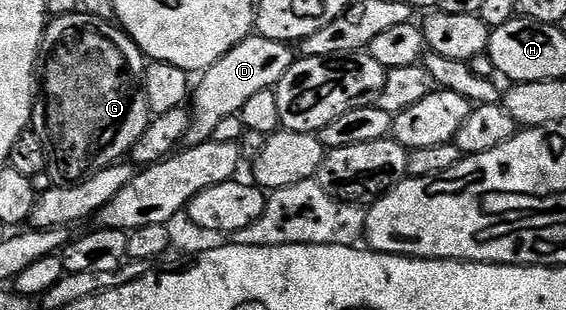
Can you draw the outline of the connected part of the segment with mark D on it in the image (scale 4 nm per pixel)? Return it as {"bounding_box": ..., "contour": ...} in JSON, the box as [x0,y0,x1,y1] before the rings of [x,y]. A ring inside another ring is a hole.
{"bounding_box":[185,34,296,145],"contour":[[[257,34],[245,36],[224,58],[220,58],[212,67],[201,73],[202,80],[193,85],[192,103],[189,105],[190,125],[186,131],[185,143],[187,145],[203,144],[206,140],[214,139],[216,125],[224,118],[239,115],[248,102],[260,90],[277,88],[280,78],[288,74],[296,59],[289,43],[284,40],[264,38]],[[194,100],[194,105],[193,104]]]}

